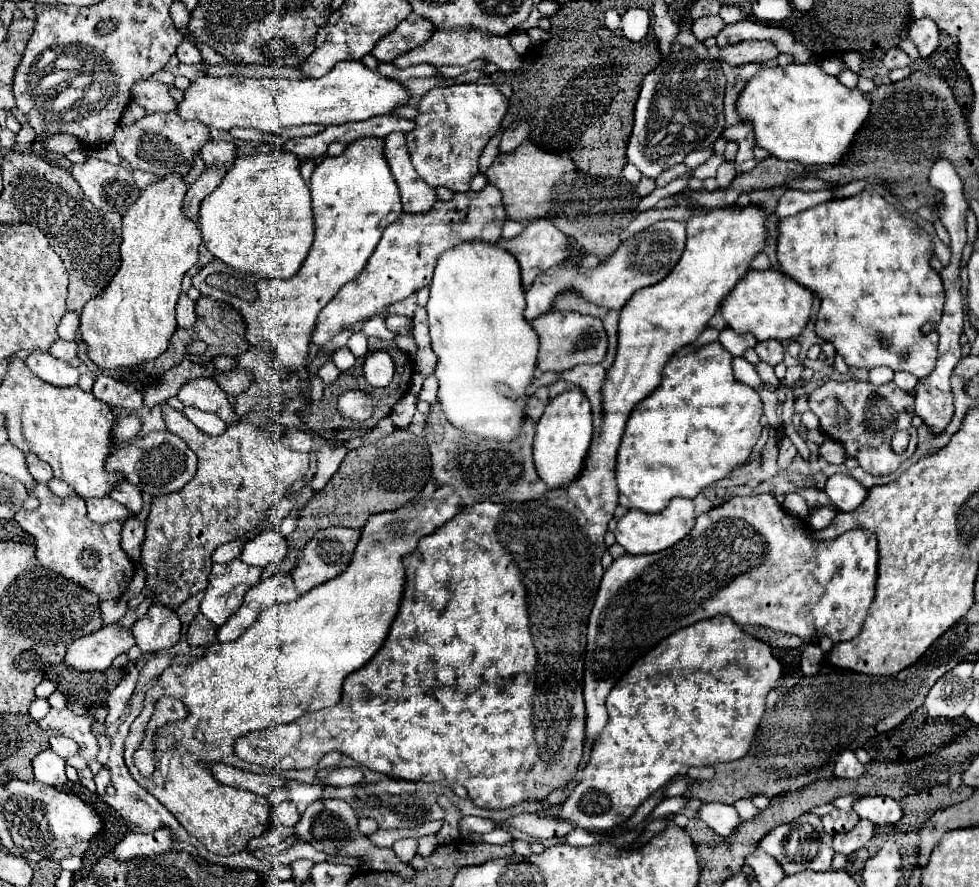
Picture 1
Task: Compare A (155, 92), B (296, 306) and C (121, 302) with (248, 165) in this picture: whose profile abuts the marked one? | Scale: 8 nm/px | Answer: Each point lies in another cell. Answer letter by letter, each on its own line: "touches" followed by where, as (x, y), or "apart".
A: apart
B: touches (300, 265)
C: touches (200, 230)

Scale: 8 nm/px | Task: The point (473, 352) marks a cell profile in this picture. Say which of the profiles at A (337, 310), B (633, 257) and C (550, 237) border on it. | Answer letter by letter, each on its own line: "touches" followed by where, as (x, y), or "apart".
A: touches (454, 245)
B: touches (524, 307)
C: touches (517, 263)

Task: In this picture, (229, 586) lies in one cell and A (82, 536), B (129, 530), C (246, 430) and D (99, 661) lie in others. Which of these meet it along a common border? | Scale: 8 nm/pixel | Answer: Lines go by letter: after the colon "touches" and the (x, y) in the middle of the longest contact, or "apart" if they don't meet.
A: apart
B: apart
C: touches (208, 577)
D: apart

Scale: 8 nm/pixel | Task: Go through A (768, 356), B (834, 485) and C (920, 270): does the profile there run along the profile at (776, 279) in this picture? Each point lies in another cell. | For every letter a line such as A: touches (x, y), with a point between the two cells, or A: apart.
A: touches (770, 339)
B: apart
C: touches (797, 281)

